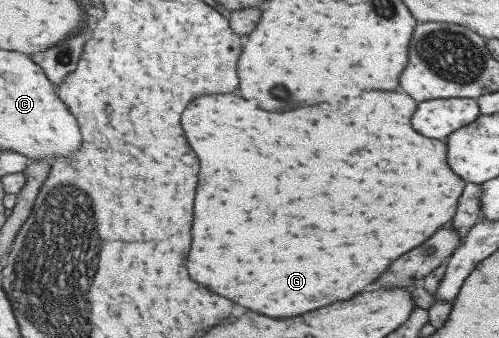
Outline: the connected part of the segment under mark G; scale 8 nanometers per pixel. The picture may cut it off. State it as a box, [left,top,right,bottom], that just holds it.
[183,90,467,318]

